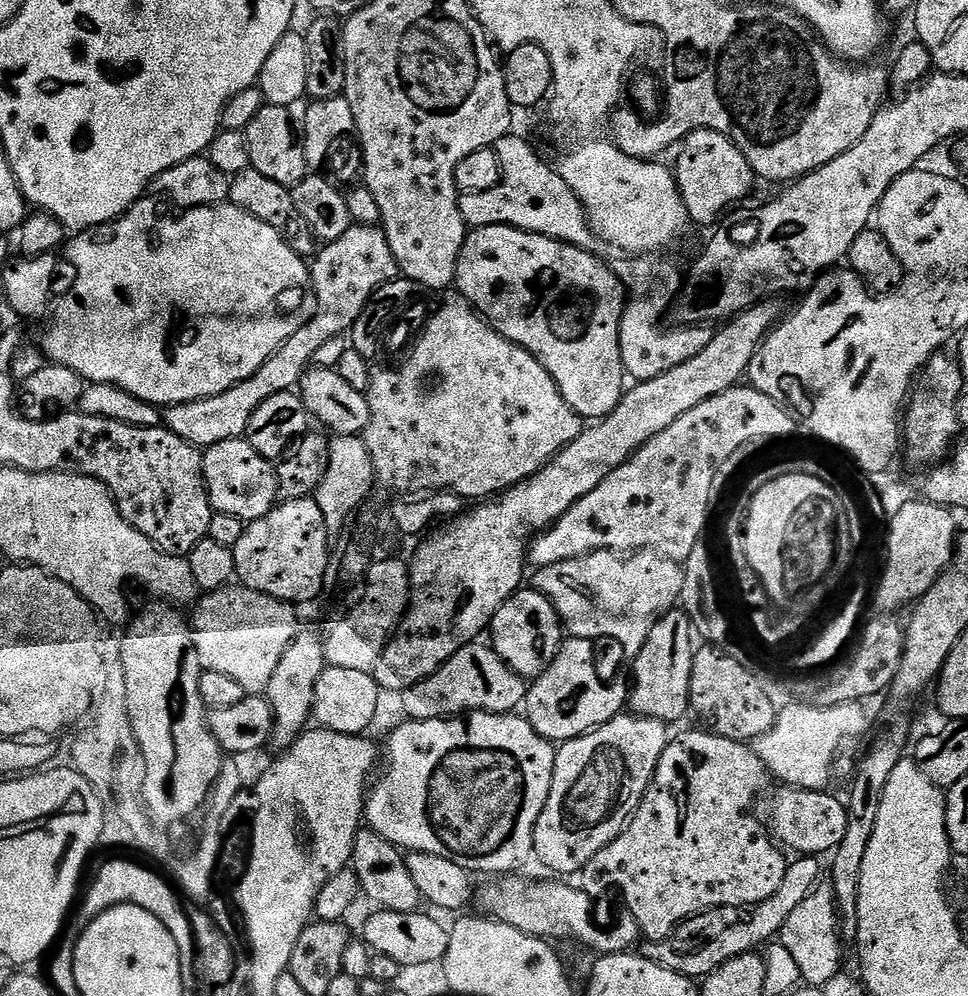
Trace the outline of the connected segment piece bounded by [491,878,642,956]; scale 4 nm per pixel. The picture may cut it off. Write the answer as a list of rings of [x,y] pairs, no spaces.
[[[508,878],[504,885],[501,886],[500,889],[496,892],[496,897],[492,900],[492,912],[491,915],[495,917],[495,919],[500,920],[503,924],[509,924],[510,926],[514,926],[518,930],[522,930],[526,934],[530,934],[531,936],[539,936],[549,942],[557,942],[556,940],[577,940],[580,944],[585,944],[588,948],[593,948],[596,951],[596,954],[603,954],[606,956],[613,956],[614,954],[618,954],[619,952],[632,952],[633,949],[637,947],[641,943],[642,933],[640,931],[640,927],[638,926],[638,922],[634,918],[634,914],[627,910],[621,910],[621,912],[616,912],[612,917],[609,918],[608,924],[596,924],[596,920],[592,917],[592,904],[594,904],[593,897],[589,896],[587,892],[581,890],[579,887],[571,888],[568,884],[559,884],[559,879],[556,878],[548,878],[552,880],[512,880],[516,878]]]

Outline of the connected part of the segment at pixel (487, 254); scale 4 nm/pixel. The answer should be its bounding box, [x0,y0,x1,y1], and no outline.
[454,224,626,422]

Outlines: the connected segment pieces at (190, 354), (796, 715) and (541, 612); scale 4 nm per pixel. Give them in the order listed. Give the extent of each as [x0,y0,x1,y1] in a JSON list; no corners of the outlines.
[[42,198,312,406],[754,701,868,791],[491,590,562,678]]

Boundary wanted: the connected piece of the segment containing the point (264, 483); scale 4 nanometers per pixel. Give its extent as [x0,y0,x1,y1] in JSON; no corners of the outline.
[202,439,278,522]

